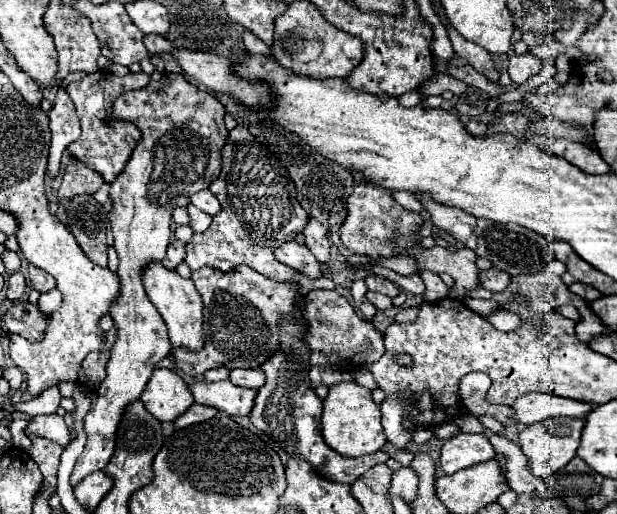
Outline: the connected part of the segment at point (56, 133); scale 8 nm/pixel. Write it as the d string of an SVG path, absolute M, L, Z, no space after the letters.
M58 86L58 94L54 100L54 108L48 112L50 116L50 130L52 130L52 144L48 156L48 178L54 180L60 172L60 158L68 144L78 140L80 136L80 122L74 110L74 102L70 100L66 86Z

